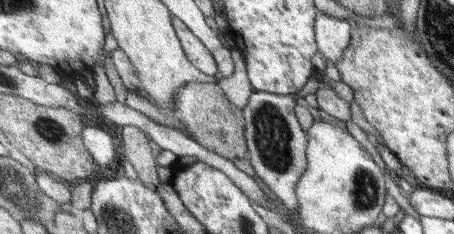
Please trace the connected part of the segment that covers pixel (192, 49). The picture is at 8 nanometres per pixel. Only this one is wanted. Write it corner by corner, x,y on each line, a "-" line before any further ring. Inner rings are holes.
173,17
177,34
183,43
183,49
193,66
210,76
216,76
219,66
211,50
184,24
179,18

